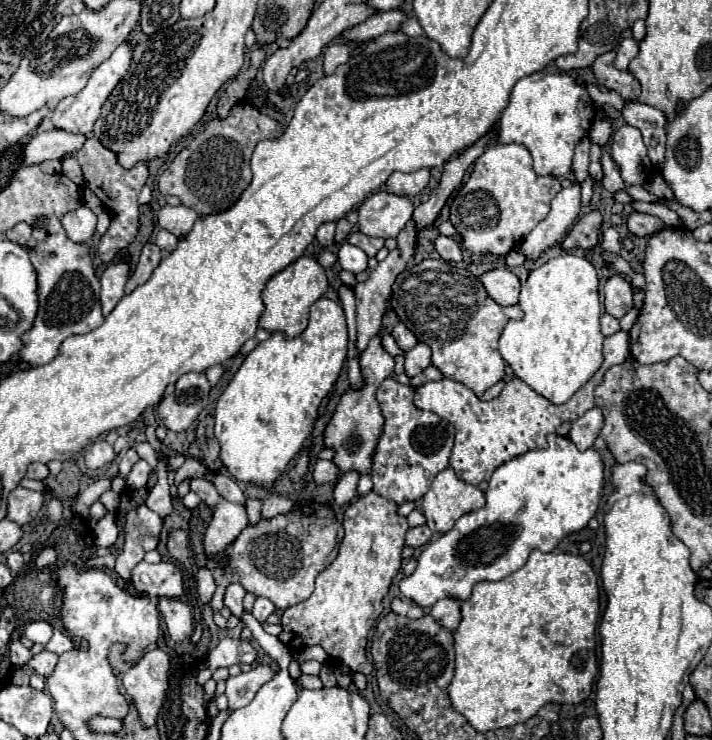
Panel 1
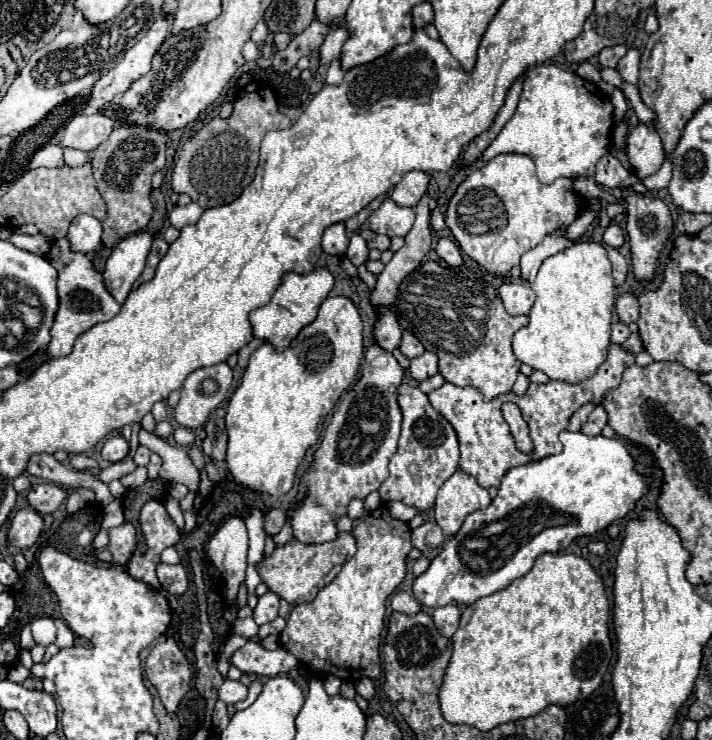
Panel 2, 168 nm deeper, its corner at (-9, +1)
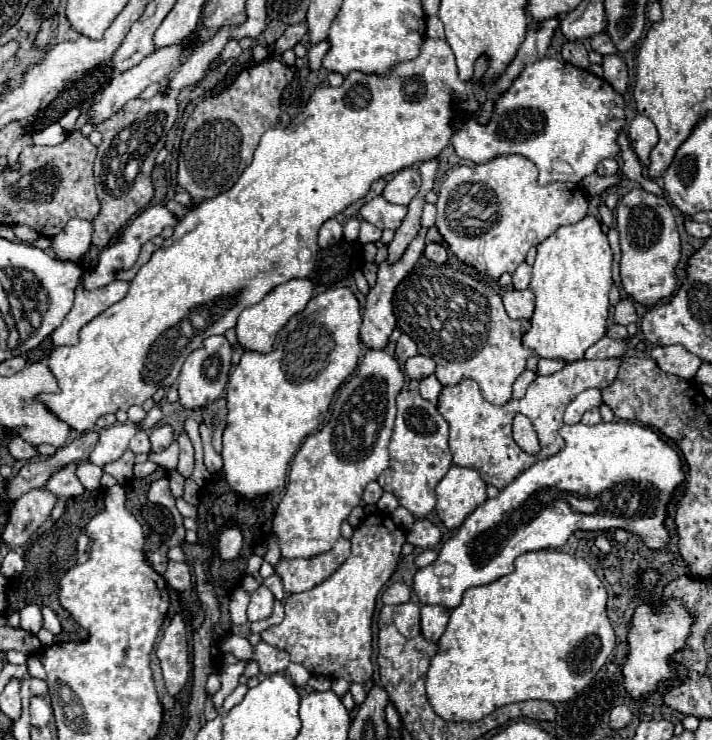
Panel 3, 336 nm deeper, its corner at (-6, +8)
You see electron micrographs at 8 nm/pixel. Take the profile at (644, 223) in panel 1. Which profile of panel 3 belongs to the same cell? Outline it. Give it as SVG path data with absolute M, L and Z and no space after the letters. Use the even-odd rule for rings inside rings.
M633 189L617 205L615 219L617 219L617 231L619 231L619 243L621 243L619 269L621 269L621 283L623 283L625 293L635 303L645 305L645 307L653 307L661 299L671 297L673 291L675 291L675 287L677 287L675 265L681 259L681 239L679 239L679 233L677 233L675 213L673 213L673 207L669 205L669 201L665 197L651 195L651 193L643 191L643 189Z

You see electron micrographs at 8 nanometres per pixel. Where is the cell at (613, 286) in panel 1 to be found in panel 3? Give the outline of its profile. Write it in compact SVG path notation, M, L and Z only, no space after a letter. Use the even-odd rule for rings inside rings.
M631 299L619 301L619 305L615 307L615 323L621 325L629 325L629 323L637 323L637 313L635 313L635 305Z

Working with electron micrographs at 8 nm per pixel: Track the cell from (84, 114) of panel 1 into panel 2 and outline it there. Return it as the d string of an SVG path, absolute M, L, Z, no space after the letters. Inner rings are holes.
M160 14L158 20L146 32L146 36L126 52L124 60L112 70L108 70L108 74L104 74L94 84L94 88L90 90L90 100L96 96L104 96L104 102L112 102L120 94L124 94L134 80L138 80L150 70L150 62L160 44L164 42L164 38L168 36L168 30L170 22Z

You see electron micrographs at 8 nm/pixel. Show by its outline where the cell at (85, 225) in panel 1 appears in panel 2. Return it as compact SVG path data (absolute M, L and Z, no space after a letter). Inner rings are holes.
M80 214L72 220L68 230L68 240L76 252L94 252L100 248L102 222L90 214Z

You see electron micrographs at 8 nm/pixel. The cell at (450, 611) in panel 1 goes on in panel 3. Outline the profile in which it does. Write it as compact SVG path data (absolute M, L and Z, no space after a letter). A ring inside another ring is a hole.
M423 605L421 607L421 635L425 639L437 643L443 635L449 621L449 611L439 605Z

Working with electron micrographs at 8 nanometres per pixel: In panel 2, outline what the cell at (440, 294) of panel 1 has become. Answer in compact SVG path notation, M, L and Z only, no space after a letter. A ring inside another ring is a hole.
M434 260L424 262L402 280L394 308L398 312L400 326L404 330L410 330L426 350L434 352L440 358L440 374L446 382L452 382L456 386L474 386L482 392L484 400L492 400L494 396L512 390L512 384L520 372L520 362L512 354L512 336L518 328L528 324L528 316L508 314L502 308L496 290L484 284L472 270L464 266L440 266Z

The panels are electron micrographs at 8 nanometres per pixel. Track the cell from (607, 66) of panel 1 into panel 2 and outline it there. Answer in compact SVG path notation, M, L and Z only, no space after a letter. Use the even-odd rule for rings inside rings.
M612 46L612 48L604 48L598 54L598 60L604 68L616 68L618 60L622 58L622 54L626 54L626 46Z

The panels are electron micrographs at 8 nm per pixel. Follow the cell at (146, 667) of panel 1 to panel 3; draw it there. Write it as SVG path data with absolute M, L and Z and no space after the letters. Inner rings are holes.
M177 613L169 627L163 631L163 639L157 645L157 657L161 661L163 679L169 695L177 695L189 679L189 647L187 647L187 621Z

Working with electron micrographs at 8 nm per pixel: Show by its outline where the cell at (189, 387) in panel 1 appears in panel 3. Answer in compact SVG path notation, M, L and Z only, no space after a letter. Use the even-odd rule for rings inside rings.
M211 335L203 341L203 349L191 351L191 355L185 359L183 369L179 373L179 403L185 409L203 407L223 395L229 367L231 367L231 351L233 347L225 339L225 335Z

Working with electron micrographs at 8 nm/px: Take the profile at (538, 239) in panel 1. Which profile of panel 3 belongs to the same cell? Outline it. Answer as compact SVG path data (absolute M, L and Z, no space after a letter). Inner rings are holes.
M521 263L513 273L513 289L527 289L529 281L531 281L531 267L527 263Z

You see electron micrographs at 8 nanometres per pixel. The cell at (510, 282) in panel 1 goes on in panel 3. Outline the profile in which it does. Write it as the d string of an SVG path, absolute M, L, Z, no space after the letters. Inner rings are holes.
M531 289L525 291L507 291L503 295L503 305L507 309L507 315L511 319L531 319L533 317L533 309L535 309L535 297Z

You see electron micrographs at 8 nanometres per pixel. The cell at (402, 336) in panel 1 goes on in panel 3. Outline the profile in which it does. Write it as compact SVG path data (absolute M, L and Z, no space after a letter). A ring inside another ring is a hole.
M405 333L399 337L399 341L397 341L397 347L395 347L395 357L401 361L401 363L405 363L409 357L415 357L417 355L417 347L415 347L415 343L413 343L413 339L411 337L407 337Z

